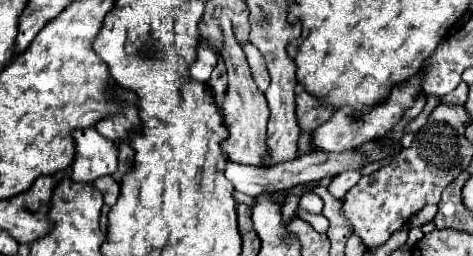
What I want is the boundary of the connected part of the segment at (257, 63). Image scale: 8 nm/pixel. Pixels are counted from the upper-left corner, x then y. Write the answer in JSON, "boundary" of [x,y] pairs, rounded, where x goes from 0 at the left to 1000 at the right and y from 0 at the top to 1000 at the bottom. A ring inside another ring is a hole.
{"boundary":[[[520,172],[512,180],[516,188],[516,211],[524,227],[524,250],[529,250],[529,273],[533,273],[533,297],[537,297],[537,320],[541,336],[550,344],[550,359],[558,359],[571,328],[571,297],[567,297],[567,273],[562,273],[562,250],[558,250],[558,219],[554,203],[537,180],[537,172]]]}

